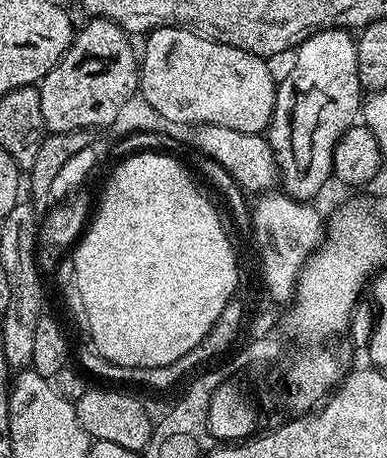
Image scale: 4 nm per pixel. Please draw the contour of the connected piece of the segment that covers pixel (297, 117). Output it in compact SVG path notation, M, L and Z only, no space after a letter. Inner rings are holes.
M339 26L322 28L295 49L295 56L292 68L277 83L275 106L266 129L266 139L275 154L283 191L293 200L308 202L315 199L314 196L331 179L334 146L342 134L355 125L364 96L358 78L356 39L349 29Z

